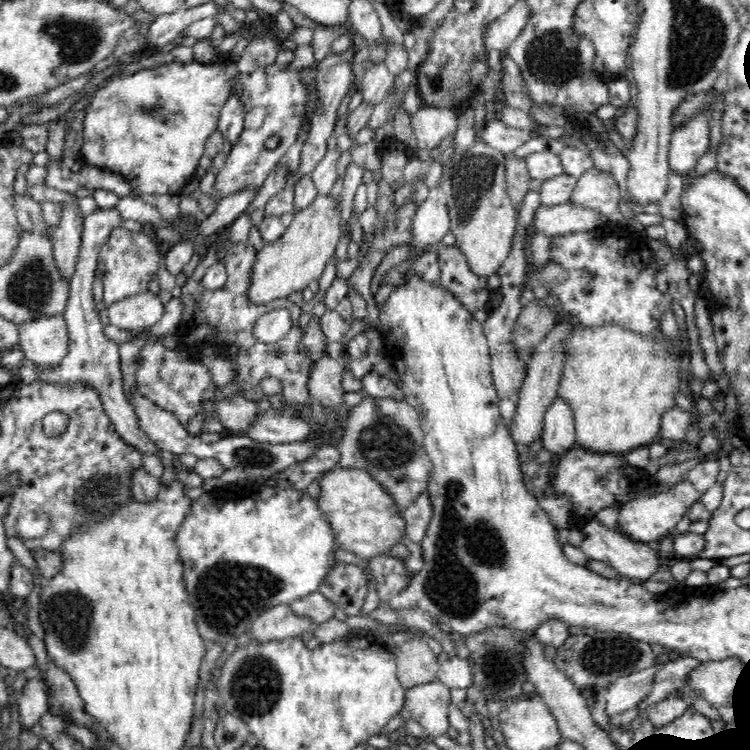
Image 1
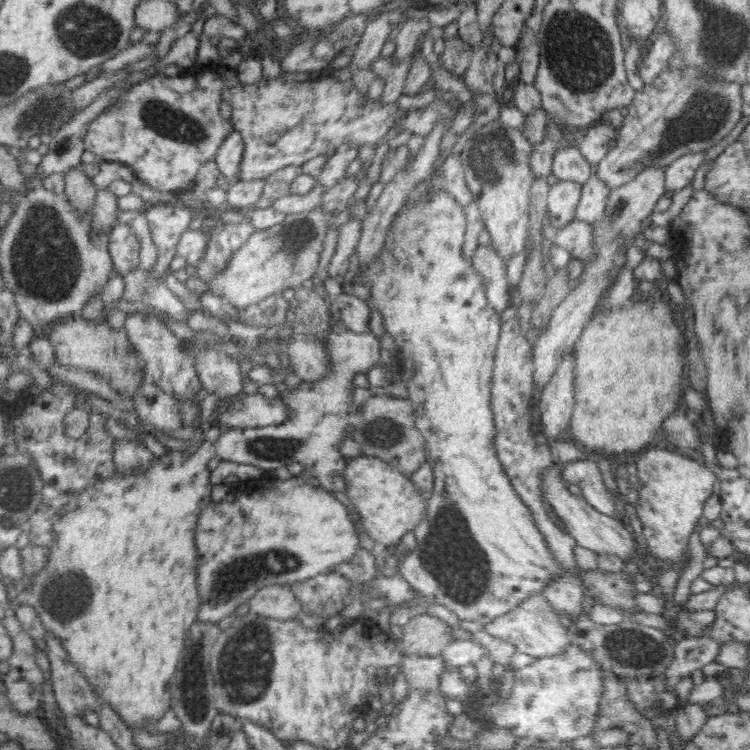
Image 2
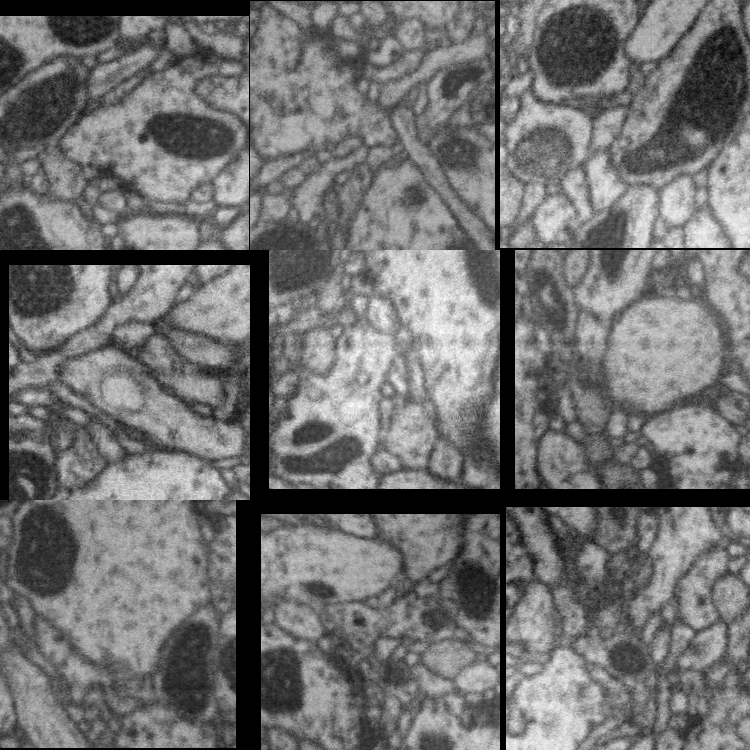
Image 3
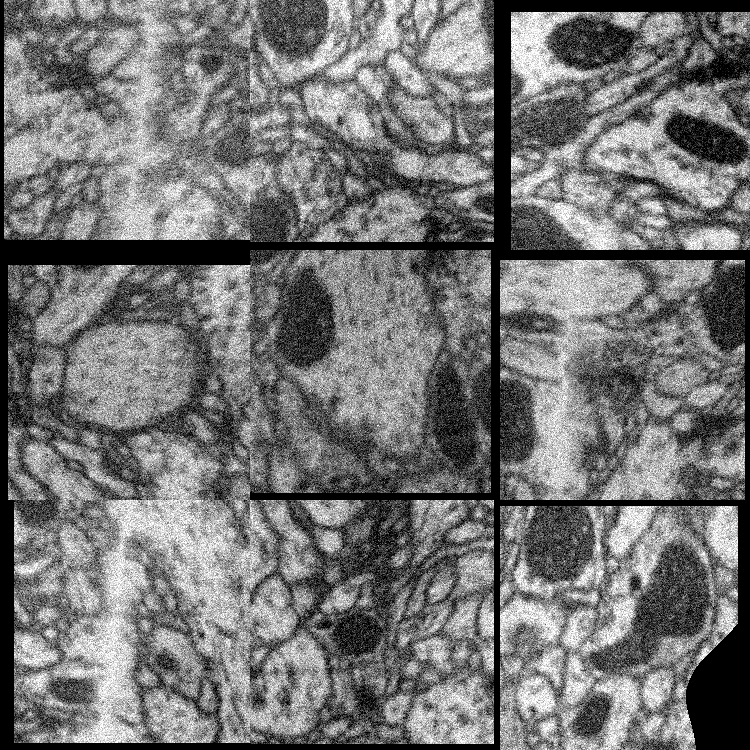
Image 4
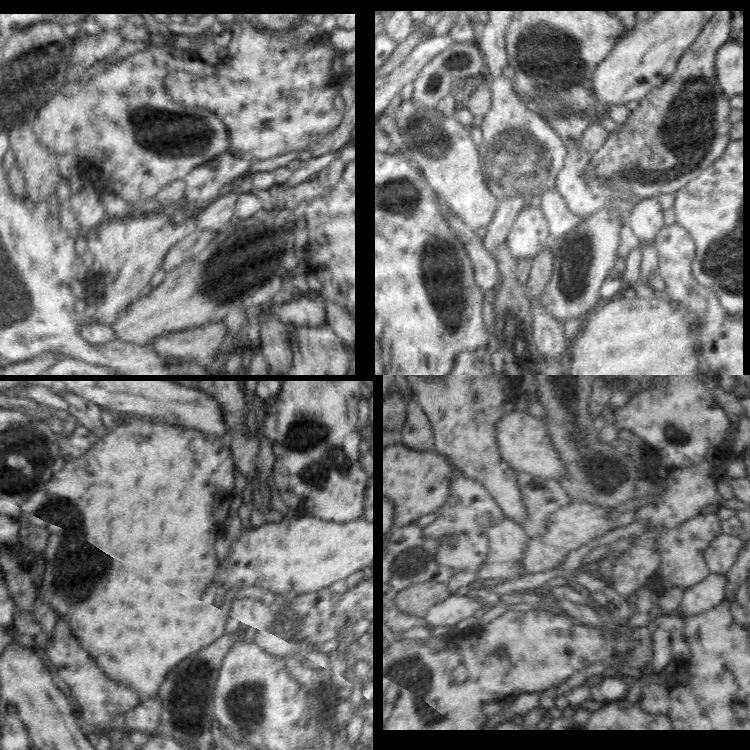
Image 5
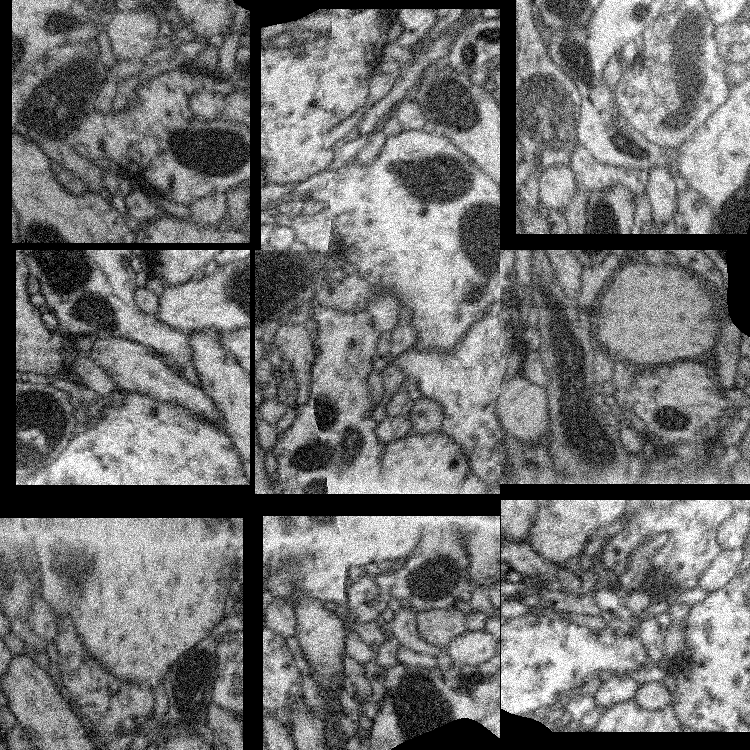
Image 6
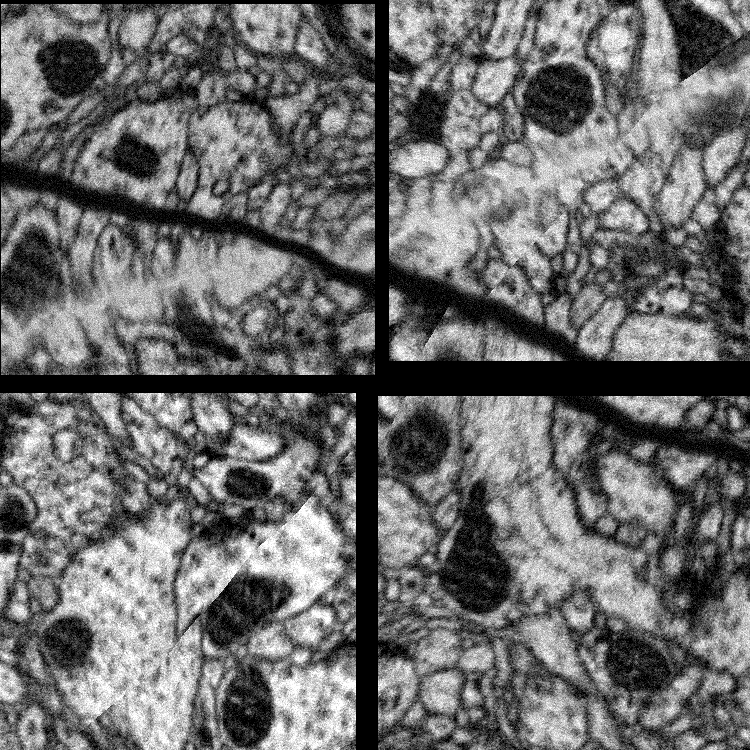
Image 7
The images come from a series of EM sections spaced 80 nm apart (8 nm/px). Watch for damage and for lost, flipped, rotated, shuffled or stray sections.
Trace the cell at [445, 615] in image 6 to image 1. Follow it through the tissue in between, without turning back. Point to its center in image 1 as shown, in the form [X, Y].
[416, 664]

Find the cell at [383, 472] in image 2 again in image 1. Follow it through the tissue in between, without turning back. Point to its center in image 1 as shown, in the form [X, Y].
[364, 518]

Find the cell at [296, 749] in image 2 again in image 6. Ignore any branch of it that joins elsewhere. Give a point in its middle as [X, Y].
[279, 742]

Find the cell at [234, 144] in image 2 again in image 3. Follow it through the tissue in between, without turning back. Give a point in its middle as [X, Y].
[238, 182]

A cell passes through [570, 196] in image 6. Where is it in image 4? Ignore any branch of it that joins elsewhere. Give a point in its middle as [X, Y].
[537, 697]

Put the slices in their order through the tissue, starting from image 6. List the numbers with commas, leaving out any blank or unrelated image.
6, 5, 3, 4, 2, 7, 1

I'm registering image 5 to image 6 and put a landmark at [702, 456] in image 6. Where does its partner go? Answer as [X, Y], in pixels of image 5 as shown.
[712, 473]

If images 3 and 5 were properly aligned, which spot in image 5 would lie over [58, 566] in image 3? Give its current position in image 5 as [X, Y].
[87, 585]

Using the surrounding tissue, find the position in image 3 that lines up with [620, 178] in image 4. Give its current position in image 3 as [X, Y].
[89, 173]

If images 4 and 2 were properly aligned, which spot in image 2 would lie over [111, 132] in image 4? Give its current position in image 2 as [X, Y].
[383, 106]

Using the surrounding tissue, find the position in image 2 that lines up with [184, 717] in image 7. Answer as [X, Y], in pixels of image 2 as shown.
[172, 689]

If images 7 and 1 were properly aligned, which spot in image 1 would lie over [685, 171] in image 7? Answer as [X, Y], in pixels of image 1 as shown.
[647, 170]

